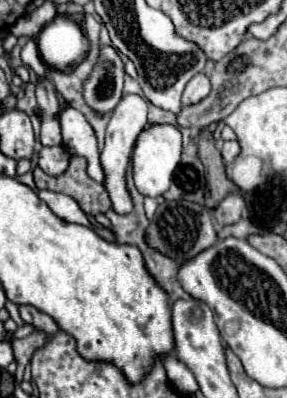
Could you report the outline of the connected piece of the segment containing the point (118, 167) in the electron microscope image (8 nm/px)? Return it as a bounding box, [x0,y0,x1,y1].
[101,94,147,214]

